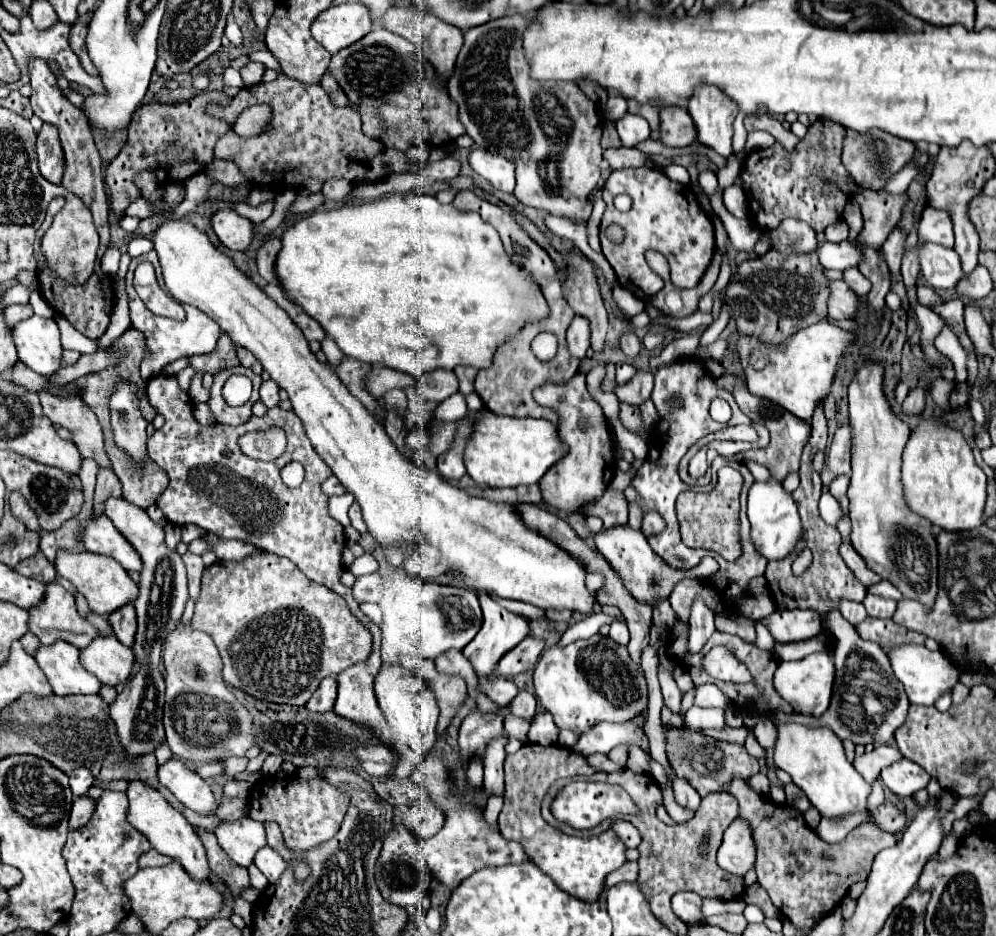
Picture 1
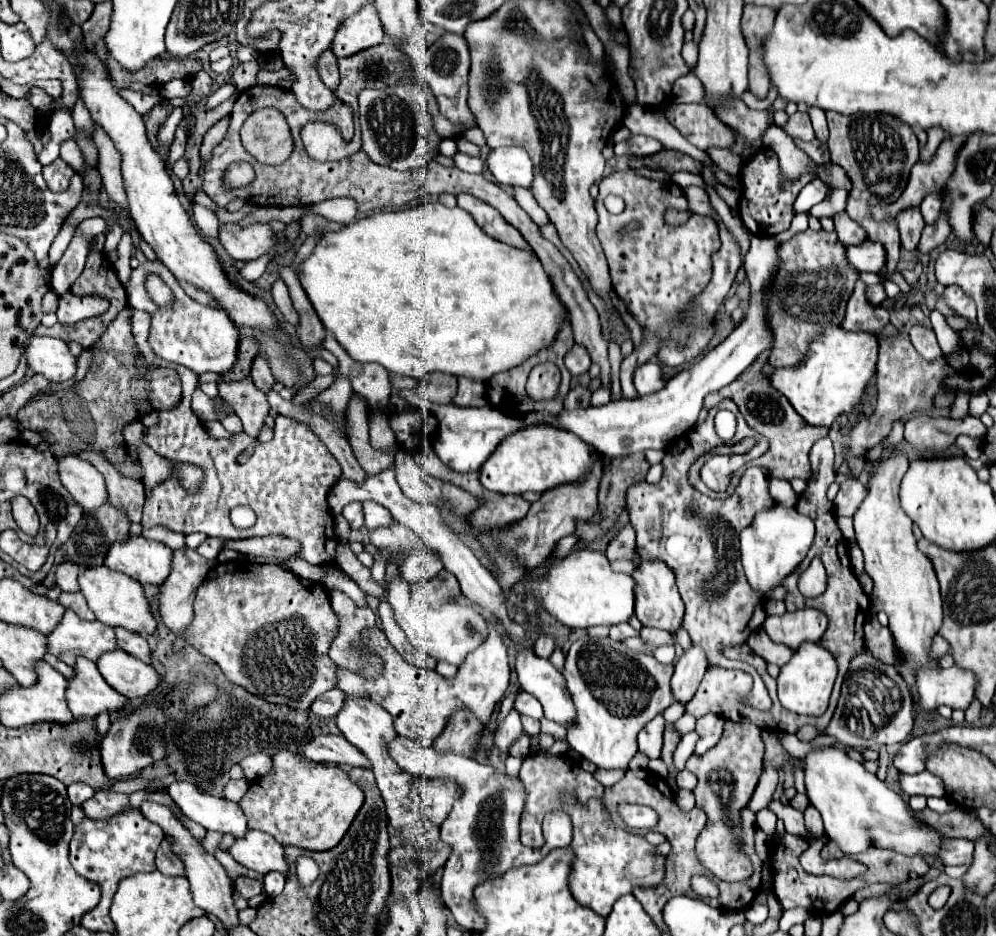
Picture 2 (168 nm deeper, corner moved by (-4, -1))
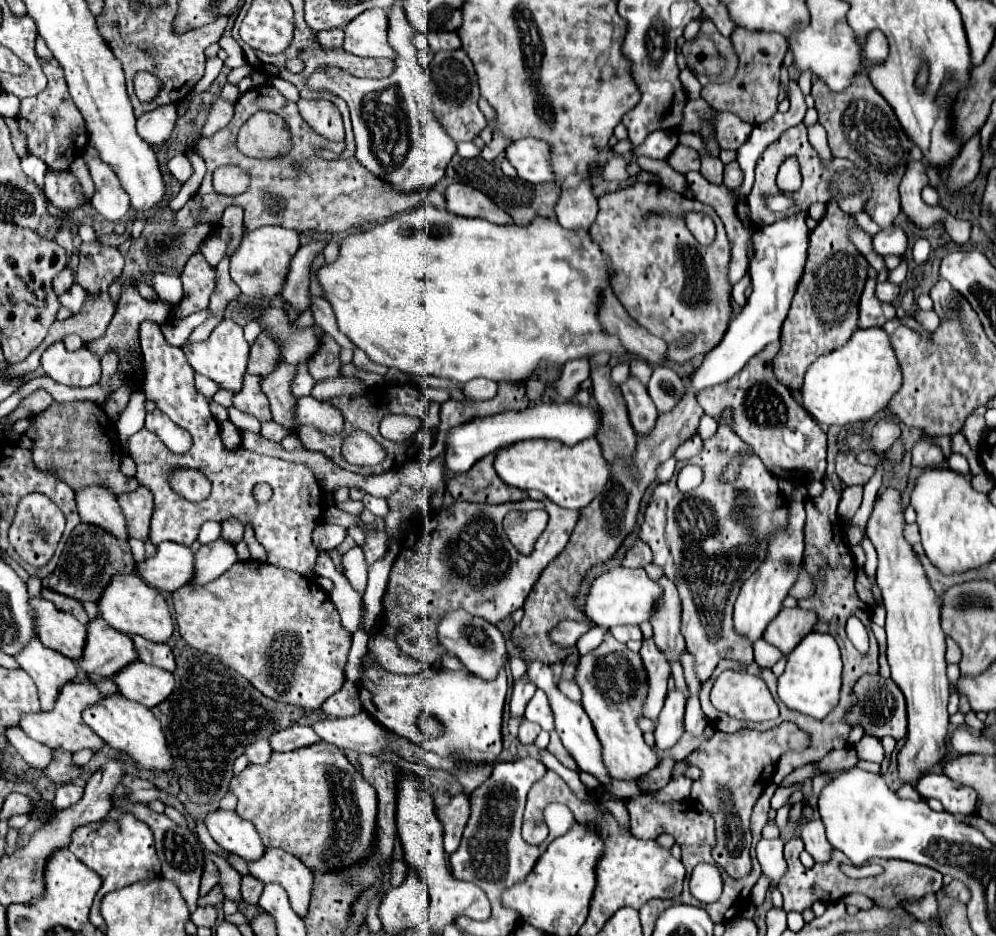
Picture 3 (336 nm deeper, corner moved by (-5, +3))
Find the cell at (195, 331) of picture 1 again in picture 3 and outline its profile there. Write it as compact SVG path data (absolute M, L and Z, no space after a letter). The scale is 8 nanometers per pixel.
M224 319L210 335L210 339L202 341L202 343L194 343L194 345L184 345L182 347L186 353L188 363L192 365L192 369L208 379L212 379L214 383L218 383L220 389L238 393L242 389L242 379L246 375L246 365L248 365L248 343L244 339L242 327L236 325L232 319Z

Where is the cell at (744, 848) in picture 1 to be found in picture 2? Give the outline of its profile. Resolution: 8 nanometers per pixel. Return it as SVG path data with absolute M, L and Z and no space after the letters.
M765 759L765 761L763 761L763 775L761 775L759 785L757 785L755 793L753 793L753 799L749 801L747 807L749 807L751 811L759 811L759 809L767 807L767 803L769 803L771 797L773 797L775 787L777 787L777 769L773 767L771 761Z

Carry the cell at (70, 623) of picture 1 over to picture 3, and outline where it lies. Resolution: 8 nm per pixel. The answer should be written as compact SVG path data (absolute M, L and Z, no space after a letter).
M102 617L88 623L88 639L78 665L86 673L100 677L114 677L118 671L138 661L132 637L110 627Z

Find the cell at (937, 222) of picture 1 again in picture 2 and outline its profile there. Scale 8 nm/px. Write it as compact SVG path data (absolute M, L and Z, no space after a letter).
M931 193L931 195L927 195L923 199L923 203L921 203L921 215L923 215L923 219L925 219L927 225L933 225L939 219L941 205L943 205L943 199L941 199L939 193Z

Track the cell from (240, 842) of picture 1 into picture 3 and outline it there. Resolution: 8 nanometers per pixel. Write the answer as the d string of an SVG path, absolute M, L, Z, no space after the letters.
M266 849L262 859L248 863L248 869L262 883L282 885L288 893L294 913L302 919L308 915L314 875L302 865L302 861L280 849Z

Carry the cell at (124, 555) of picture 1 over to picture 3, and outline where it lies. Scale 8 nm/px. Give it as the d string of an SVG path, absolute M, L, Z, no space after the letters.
M162 541L156 555L144 561L136 571L148 585L160 591L178 591L192 583L194 577L194 551L186 545Z

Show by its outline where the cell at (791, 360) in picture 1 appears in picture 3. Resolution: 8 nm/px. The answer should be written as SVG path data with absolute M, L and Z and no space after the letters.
M858 329L852 339L832 351L816 359L804 377L802 399L804 409L824 425L850 425L870 421L876 413L888 409L890 399L902 385L900 363L890 345L890 337L884 329Z

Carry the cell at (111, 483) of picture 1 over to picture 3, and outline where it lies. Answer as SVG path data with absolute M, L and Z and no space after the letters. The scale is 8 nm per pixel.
M80 523L72 531L66 547L62 549L62 555L54 573L42 579L42 587L58 591L80 603L90 601L98 605L98 599L102 597L102 589L106 589L106 583L110 583L110 579L120 573L126 573L126 575L134 573L134 559L130 553L130 545L126 541L114 539L110 533L106 533L96 525Z

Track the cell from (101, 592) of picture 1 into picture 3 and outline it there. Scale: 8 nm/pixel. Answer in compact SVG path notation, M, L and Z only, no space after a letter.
M116 575L98 601L100 617L126 635L140 635L154 643L166 643L174 633L174 621L160 591L144 583L138 575Z

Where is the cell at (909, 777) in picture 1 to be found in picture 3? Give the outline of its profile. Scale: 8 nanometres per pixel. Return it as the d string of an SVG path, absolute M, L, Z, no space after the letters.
M928 773L924 775L918 785L916 791L924 797L924 799L938 799L944 803L944 809L952 815L976 815L976 801L978 795L972 787L960 785L956 781L952 781L950 777L942 775L942 773Z

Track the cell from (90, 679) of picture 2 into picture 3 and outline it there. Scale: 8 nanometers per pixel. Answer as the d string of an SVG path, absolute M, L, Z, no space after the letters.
M112 695L100 701L98 705L92 705L84 711L84 721L90 725L92 731L96 731L112 749L116 749L122 755L128 755L132 763L142 771L164 771L170 773L174 769L172 755L166 747L164 731L158 723L158 719L152 715L150 709L136 701L128 701L122 695Z

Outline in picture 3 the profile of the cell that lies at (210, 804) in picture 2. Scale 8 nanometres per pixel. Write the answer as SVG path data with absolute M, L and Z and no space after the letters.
M214 811L206 817L206 827L212 839L228 853L238 855L240 859L254 861L260 859L266 851L258 831L250 821L242 819L236 811Z

